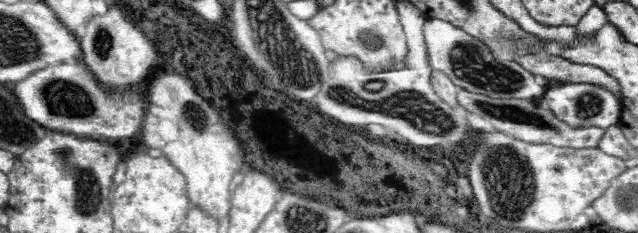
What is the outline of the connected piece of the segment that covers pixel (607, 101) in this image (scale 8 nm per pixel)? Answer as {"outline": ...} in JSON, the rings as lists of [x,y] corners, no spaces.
{"outline":[[[587,83],[547,86],[540,103],[542,108],[550,110],[554,118],[571,129],[586,129],[586,127],[607,129],[610,125],[617,124],[621,113],[618,100],[609,91],[604,91],[601,87],[594,85],[587,85]]]}

